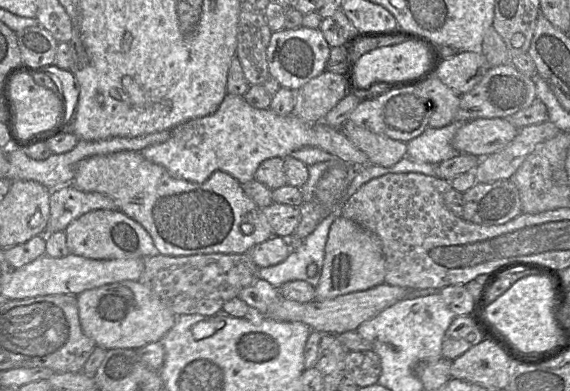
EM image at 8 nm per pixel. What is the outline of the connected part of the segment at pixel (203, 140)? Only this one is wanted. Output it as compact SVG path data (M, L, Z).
M226 94L219 108L211 115L195 118L170 130L170 137L162 143L144 148L140 153L150 162L161 165L172 176L192 183L203 183L213 172L223 171L240 184L254 180L258 166L267 159L284 158L303 147L318 147L333 155L340 163L352 167L369 165L367 155L358 149L339 129L334 129L322 121L306 122L293 114L280 116L269 108L257 109L250 106L243 96Z

